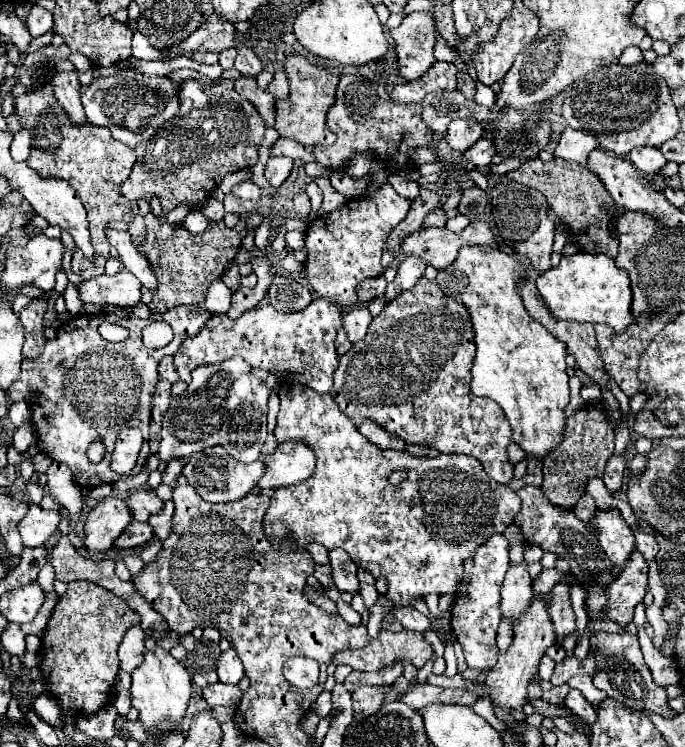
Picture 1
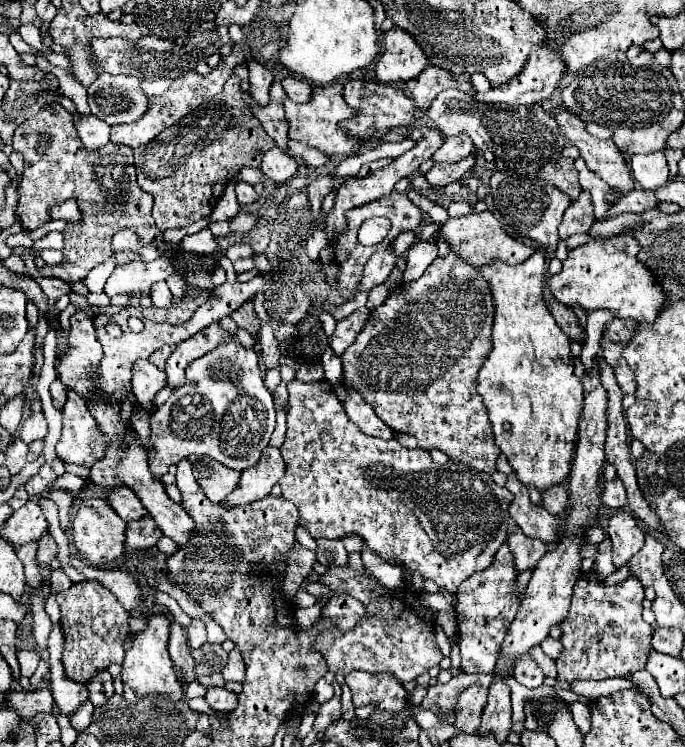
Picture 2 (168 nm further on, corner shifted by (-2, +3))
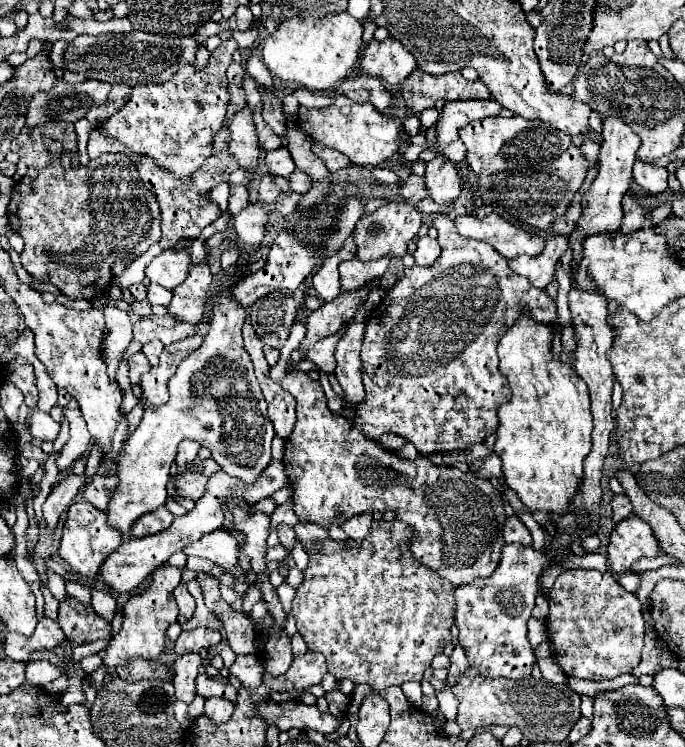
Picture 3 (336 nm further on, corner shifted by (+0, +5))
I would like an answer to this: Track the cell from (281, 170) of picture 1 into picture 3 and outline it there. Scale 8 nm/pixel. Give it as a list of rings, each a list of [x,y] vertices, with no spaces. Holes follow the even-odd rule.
[[[286,145],[276,151],[268,151],[264,157],[264,163],[272,175],[280,175],[280,177],[288,177],[296,169]]]

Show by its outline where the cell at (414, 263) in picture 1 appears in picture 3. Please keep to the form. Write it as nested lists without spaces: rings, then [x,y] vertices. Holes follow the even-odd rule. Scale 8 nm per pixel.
[[[420,237],[418,239],[418,249],[414,251],[416,265],[432,265],[440,257],[440,245],[432,237]]]

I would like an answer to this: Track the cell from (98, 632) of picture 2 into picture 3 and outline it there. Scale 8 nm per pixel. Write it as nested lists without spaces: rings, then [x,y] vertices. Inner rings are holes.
[[[68,597],[60,603],[56,621],[72,645],[82,645],[100,637],[110,637],[110,623],[98,617],[90,605],[82,605],[74,597]]]

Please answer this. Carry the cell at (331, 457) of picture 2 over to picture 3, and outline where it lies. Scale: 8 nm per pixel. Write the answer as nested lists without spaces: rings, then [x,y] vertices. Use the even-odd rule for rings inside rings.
[[[290,371],[280,379],[282,389],[292,393],[296,399],[298,421],[292,435],[286,441],[284,469],[288,475],[288,485],[294,489],[294,513],[300,521],[312,521],[322,525],[342,525],[346,519],[360,515],[364,511],[396,511],[396,519],[408,523],[414,529],[412,553],[416,559],[436,569],[442,577],[454,585],[472,583],[478,577],[490,577],[500,563],[500,551],[504,547],[502,527],[504,527],[504,507],[500,491],[488,481],[476,477],[472,471],[460,471],[458,467],[438,467],[428,459],[418,457],[414,461],[402,461],[396,453],[380,449],[372,439],[364,437],[360,429],[354,427],[346,417],[332,413],[326,405],[326,395],[318,381],[312,381],[302,371]]]

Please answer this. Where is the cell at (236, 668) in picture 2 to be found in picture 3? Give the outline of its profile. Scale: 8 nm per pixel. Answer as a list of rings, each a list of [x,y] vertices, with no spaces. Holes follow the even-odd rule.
[[[238,655],[230,667],[230,675],[238,677],[244,687],[258,687],[262,685],[264,667],[256,655]]]

